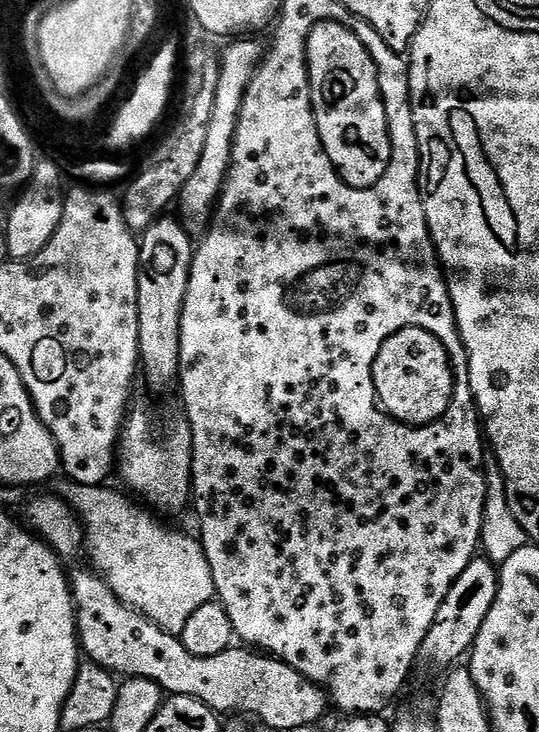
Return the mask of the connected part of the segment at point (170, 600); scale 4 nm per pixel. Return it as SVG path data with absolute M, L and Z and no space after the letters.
M67 478L61 481L54 492L72 509L82 525L82 544L86 549L86 556L88 552L89 562L93 564L89 565L123 604L129 604L135 612L140 612L162 630L180 634L186 626L187 619L200 606L217 599L210 562L204 553L203 544L195 535L171 532L166 525L155 520L157 517L147 507L141 506L135 499L127 500L122 493L115 492L114 489L108 488L109 486L77 484Z

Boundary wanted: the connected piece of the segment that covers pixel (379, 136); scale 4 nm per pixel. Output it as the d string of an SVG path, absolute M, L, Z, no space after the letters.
M323 20L307 38L307 66L315 124L327 157L352 189L372 188L389 168L392 157L388 115L374 60L348 27Z

